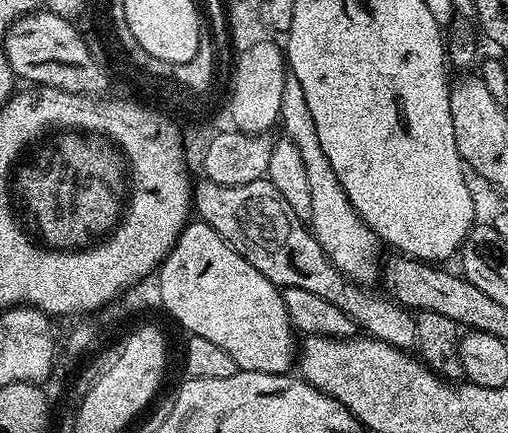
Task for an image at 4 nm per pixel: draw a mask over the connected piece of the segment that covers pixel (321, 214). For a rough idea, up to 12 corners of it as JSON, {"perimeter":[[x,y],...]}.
{"perimeter":[[286,74],[280,122],[307,167],[311,231],[359,285],[379,275],[381,248],[354,211],[303,87]]}

